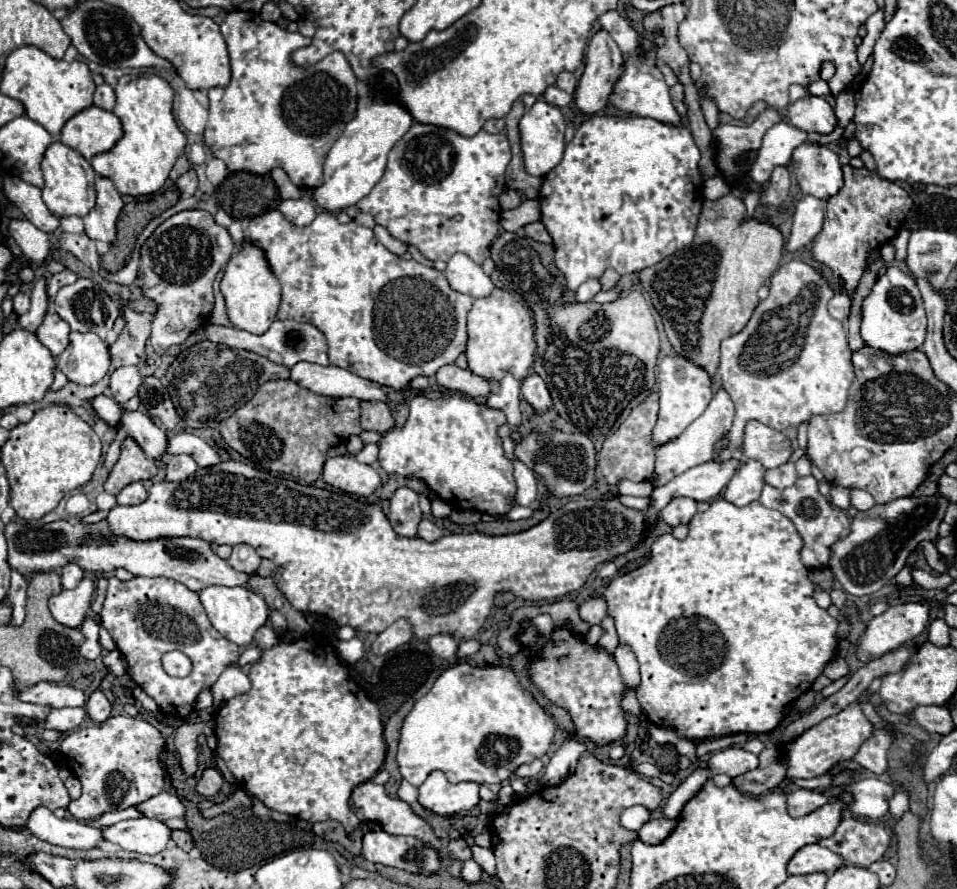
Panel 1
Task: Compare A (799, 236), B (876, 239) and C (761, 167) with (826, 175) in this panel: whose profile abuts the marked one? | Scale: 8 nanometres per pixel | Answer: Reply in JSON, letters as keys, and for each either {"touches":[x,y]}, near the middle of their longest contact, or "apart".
{"A":{"touches":[814,196]},"B":{"touches":[842,184]},"C":{"touches":[794,149]}}

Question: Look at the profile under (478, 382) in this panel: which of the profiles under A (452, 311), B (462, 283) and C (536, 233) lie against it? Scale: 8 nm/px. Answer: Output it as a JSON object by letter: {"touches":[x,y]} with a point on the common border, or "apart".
{"A":{"touches":[441,367]},"B":"apart","C":"apart"}

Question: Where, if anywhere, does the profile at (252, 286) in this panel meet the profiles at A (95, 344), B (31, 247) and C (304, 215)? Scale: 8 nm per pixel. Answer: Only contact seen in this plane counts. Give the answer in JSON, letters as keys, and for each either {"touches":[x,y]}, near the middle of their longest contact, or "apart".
{"A":"apart","B":"apart","C":"apart"}

